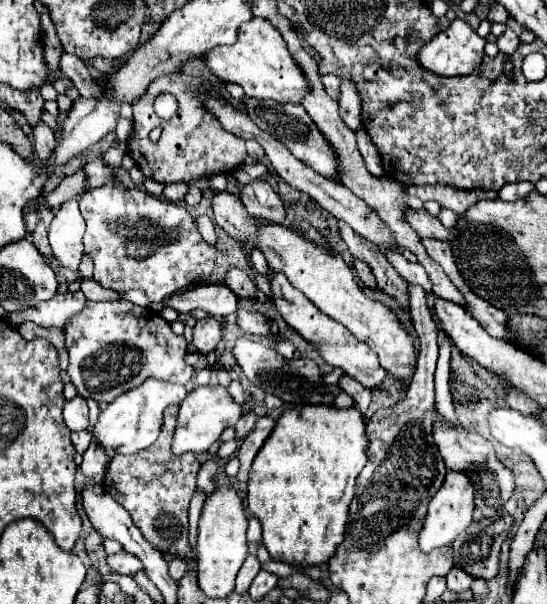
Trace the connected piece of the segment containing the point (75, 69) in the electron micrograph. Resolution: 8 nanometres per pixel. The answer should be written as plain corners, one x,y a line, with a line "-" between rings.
62,54
60,56
60,70
74,82
74,86
78,88
80,96
96,96
102,88
92,80
88,68
84,66
84,62
78,56
72,54

